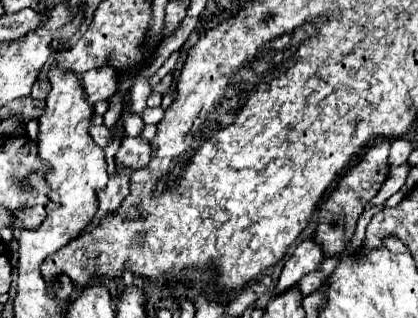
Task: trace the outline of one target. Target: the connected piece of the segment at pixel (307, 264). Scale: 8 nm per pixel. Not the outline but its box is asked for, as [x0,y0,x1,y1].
[275,238,323,294]

